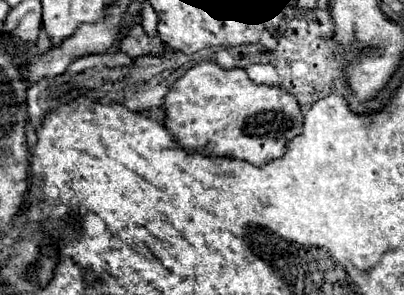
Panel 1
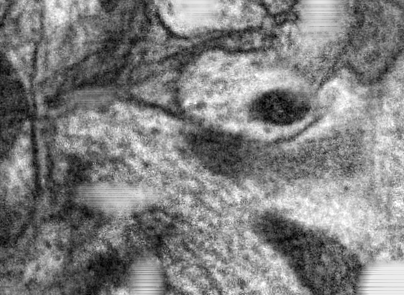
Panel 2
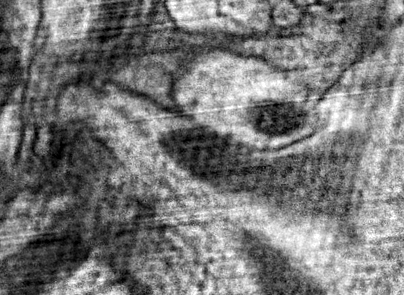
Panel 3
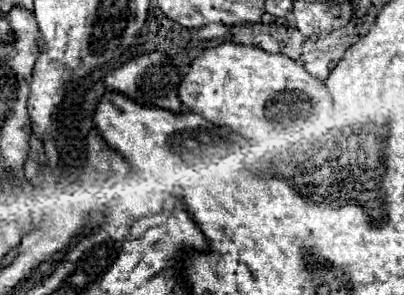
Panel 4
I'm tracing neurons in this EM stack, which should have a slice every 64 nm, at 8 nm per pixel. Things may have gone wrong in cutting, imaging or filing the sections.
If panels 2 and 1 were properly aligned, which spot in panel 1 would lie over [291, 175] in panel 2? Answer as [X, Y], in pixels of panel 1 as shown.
[285, 192]

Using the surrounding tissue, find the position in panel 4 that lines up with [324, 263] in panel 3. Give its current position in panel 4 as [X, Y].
[356, 240]

